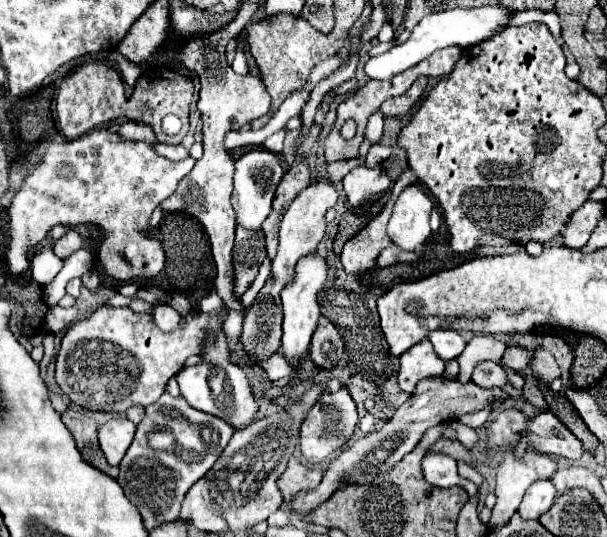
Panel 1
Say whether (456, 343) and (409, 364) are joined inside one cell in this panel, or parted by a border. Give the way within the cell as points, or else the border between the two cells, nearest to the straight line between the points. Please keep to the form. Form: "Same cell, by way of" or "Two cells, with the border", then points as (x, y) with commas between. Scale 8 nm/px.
Two cells, with the border (428, 338), (430, 339), (430, 342), (433, 344), (434, 350), (438, 353), (438, 356), (441, 356), (442, 360), (445, 360), (447, 362)

